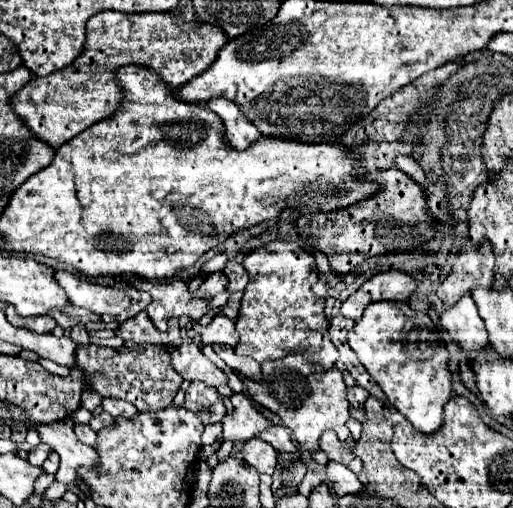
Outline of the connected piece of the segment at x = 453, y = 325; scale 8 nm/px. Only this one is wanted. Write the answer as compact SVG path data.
M464 293L456 305L444 307L440 313L440 325L450 331L450 337L462 345L468 359L476 359L476 351L488 345L488 333L484 321L478 315L478 307L470 293Z

